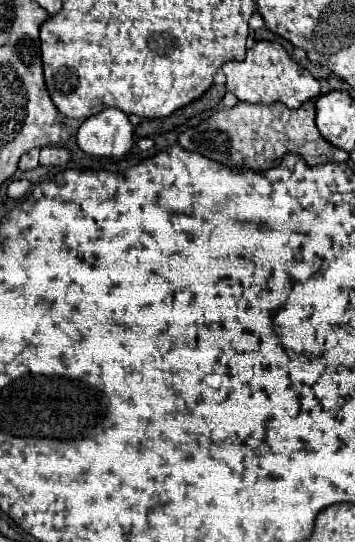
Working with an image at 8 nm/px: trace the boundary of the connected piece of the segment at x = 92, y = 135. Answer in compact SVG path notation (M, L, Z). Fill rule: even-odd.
M111 107L87 119L77 131L77 145L97 157L121 157L133 147L133 125L129 117Z

